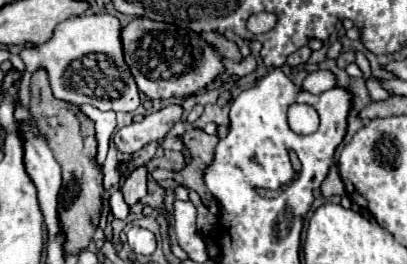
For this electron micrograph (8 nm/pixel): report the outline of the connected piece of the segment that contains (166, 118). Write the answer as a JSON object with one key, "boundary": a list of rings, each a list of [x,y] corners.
{"boundary":[[[166,105],[160,111],[146,115],[140,123],[132,123],[124,127],[114,137],[118,151],[132,155],[140,151],[144,145],[152,141],[160,141],[182,119],[182,111],[184,111],[182,105]]]}

